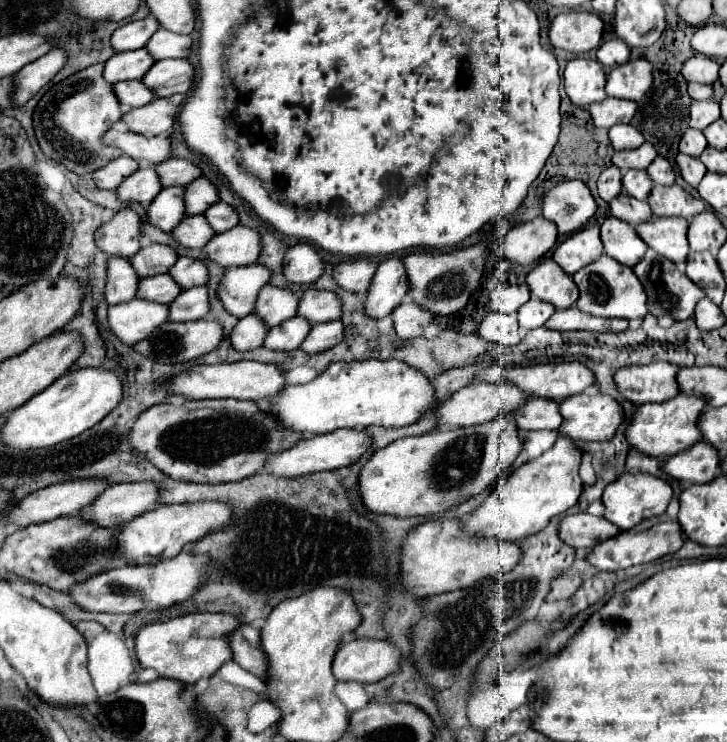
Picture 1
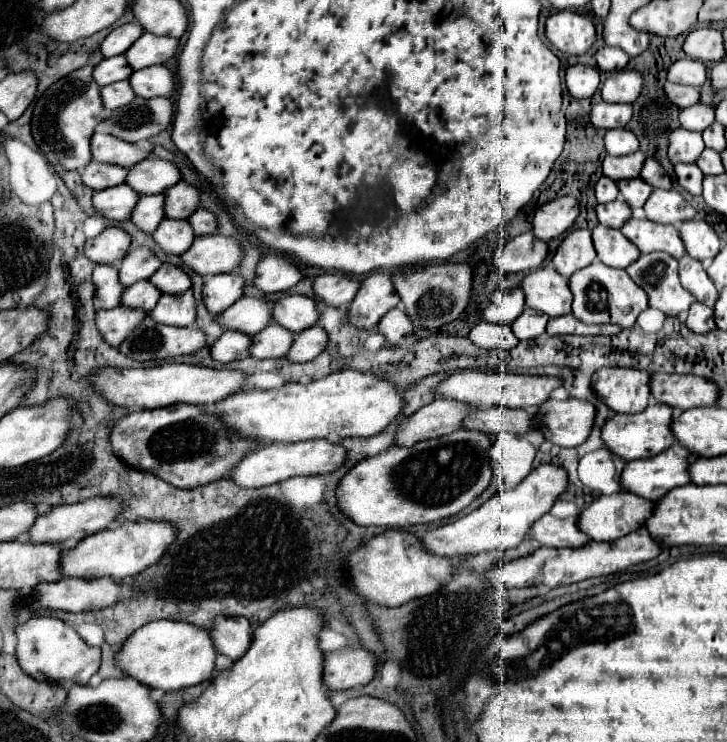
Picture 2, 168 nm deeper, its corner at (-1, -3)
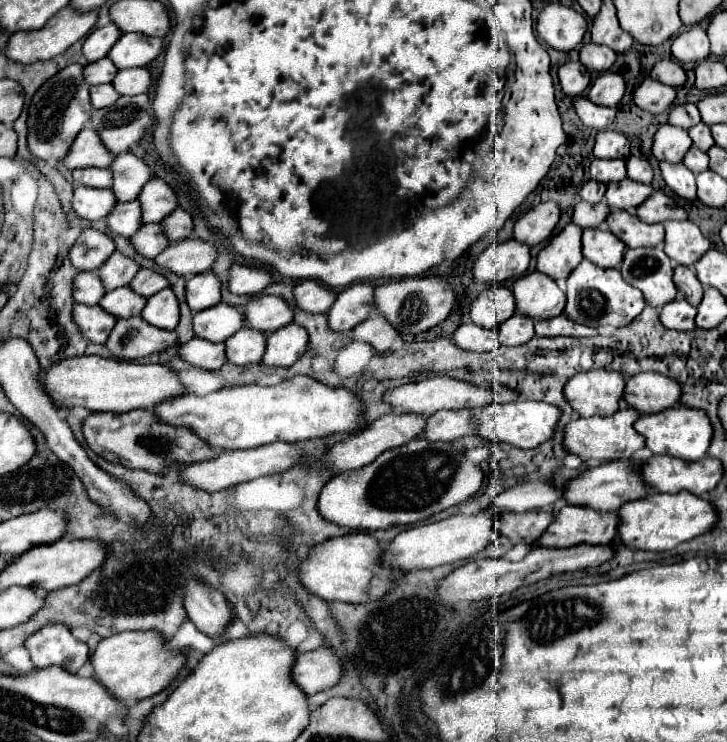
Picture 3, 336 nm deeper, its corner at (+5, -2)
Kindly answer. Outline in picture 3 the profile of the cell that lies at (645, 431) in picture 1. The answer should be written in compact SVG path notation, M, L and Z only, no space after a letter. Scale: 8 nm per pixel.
M621 408L613 416L591 416L591 418L579 418L565 428L565 448L577 456L581 456L589 464L605 464L611 460L627 460L637 450L645 448L645 440L633 432L633 420L637 416L643 416L641 412L633 412L633 408Z

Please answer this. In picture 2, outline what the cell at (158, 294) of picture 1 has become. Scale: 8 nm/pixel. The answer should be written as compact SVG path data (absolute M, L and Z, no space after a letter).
M139 281L123 291L121 305L149 313L155 307L155 303L159 301L159 297L161 297L161 293L159 293L159 289L155 289L155 285L151 285L149 281Z

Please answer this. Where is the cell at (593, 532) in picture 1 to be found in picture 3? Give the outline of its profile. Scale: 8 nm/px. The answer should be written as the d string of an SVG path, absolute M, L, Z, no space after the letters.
M531 510L523 514L515 512L503 512L497 520L499 534L509 538L513 544L531 544L549 528L553 522L553 514L543 512L543 510Z

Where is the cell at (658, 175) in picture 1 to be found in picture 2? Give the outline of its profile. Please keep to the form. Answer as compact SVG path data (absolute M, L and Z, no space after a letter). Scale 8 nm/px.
M645 159L643 169L641 169L641 179L647 181L649 185L653 185L653 187L671 189L671 179L667 177L665 169L655 159Z

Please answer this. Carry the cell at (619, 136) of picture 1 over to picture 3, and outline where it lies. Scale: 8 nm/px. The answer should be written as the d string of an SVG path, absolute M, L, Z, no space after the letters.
M599 130L595 142L595 158L627 158L629 140L615 130Z

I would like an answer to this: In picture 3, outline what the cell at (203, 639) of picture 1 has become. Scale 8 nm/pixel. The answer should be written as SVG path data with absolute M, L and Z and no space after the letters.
M121 632L103 638L89 662L95 678L101 680L115 698L121 702L133 702L165 690L185 666L187 658L181 652L169 652L169 648L165 648L165 638L157 636L157 632Z

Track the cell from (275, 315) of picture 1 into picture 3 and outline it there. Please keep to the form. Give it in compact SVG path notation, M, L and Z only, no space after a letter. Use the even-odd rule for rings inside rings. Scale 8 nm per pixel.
M219 302L207 310L201 310L193 316L193 328L199 338L211 342L225 342L233 332L239 332L245 326L245 316L241 316L241 308ZM225 334L225 336L219 336Z

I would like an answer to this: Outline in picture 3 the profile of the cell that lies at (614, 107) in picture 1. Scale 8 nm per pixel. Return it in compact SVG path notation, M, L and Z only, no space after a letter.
M579 98L575 100L575 110L581 118L581 122L587 126L587 128L595 128L595 130L601 130L601 128L607 128L613 120L615 120L615 108L605 108L605 106L597 106L593 104L589 98Z

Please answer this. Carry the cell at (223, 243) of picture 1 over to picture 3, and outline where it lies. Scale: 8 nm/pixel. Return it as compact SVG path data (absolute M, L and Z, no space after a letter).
M201 238L173 242L155 258L161 268L167 268L179 276L203 274L213 268L213 260L217 260L217 248L213 248L211 242L203 242Z

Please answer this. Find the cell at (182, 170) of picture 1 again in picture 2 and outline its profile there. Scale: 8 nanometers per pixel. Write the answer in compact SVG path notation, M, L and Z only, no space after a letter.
M147 157L133 165L127 173L125 183L131 185L139 195L155 195L163 193L169 185L181 181L179 169L171 161L163 161L157 157Z

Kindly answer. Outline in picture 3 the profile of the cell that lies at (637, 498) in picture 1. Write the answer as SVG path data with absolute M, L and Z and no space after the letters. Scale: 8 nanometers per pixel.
M563 506L553 524L541 536L549 548L569 548L575 544L609 544L617 536L617 512L593 512L591 508Z

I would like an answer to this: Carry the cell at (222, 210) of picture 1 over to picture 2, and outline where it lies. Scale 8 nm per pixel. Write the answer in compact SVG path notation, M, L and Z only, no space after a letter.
M201 207L187 221L193 227L195 235L213 235L217 229L217 217Z

